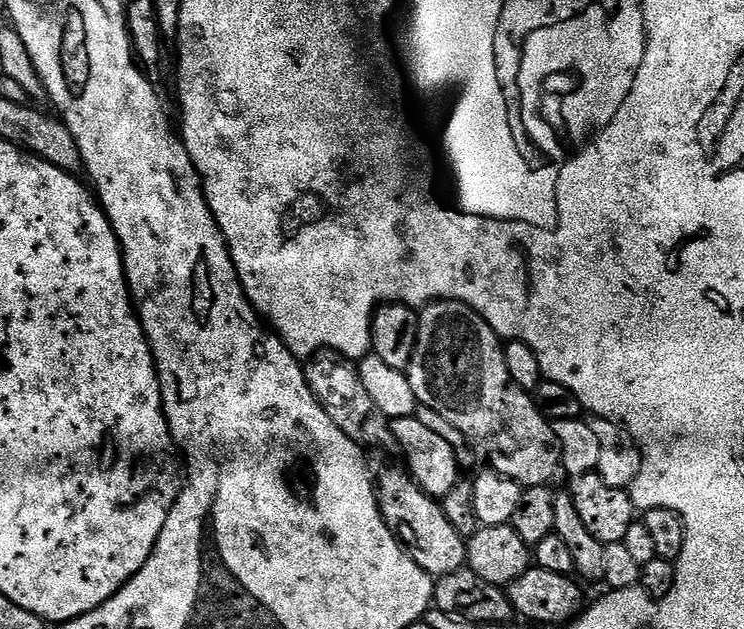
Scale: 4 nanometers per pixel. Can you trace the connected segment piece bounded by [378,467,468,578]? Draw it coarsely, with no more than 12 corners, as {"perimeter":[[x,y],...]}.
{"perimeter":[[403,467],[378,472],[384,520],[429,576],[461,571],[468,545]]}

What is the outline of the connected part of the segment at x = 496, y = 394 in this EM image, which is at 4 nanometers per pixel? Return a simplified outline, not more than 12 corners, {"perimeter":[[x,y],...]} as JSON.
{"perimeter":[[461,300],[419,317],[417,405],[524,488],[561,471],[501,337]]}

